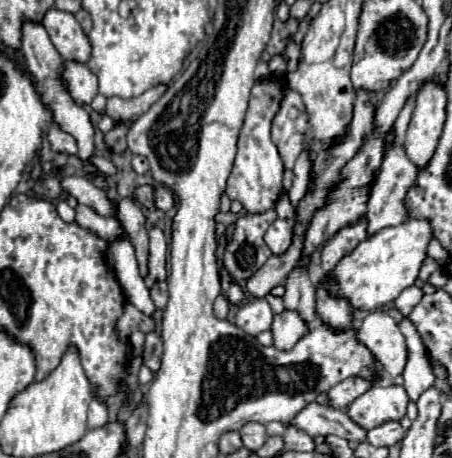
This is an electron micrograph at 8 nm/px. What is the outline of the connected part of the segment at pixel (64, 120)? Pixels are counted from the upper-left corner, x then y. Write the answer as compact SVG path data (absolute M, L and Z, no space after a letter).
M26 22L22 26L22 54L24 54L24 60L26 60L26 66L30 70L30 74L34 76L34 84L36 84L36 90L42 98L42 104L52 112L52 120L58 128L62 128L64 132L72 134L78 142L78 158L80 162L84 164L84 172L90 176L92 184L96 188L102 188L104 192L108 192L108 182L106 178L98 172L98 168L92 164L92 156L94 156L94 126L90 122L90 114L84 110L82 104L78 104L68 88L66 88L66 80L62 76L62 68L64 68L64 60L62 56L58 56L58 50L54 48L54 44L50 42L46 30L42 24L32 24L32 22Z

